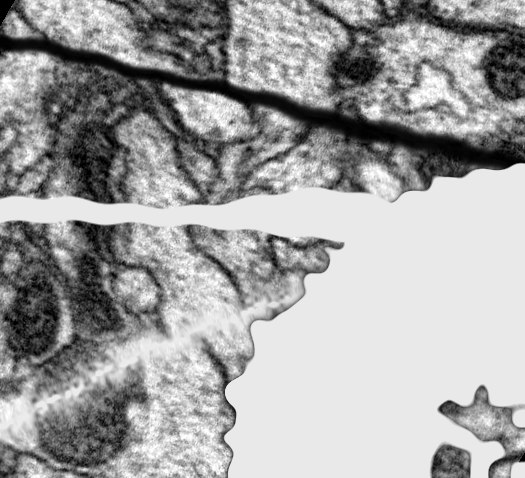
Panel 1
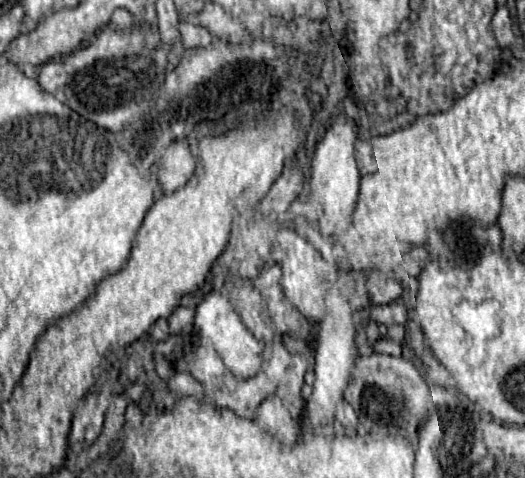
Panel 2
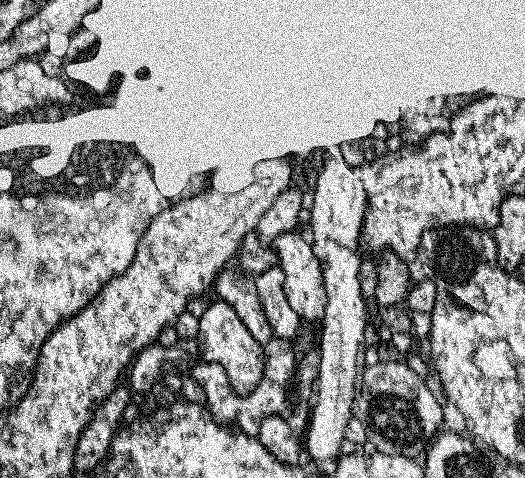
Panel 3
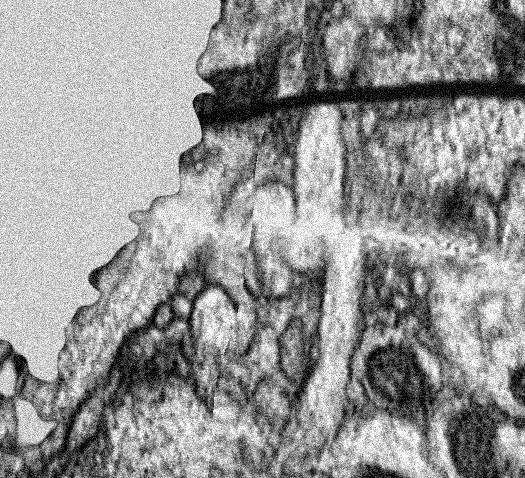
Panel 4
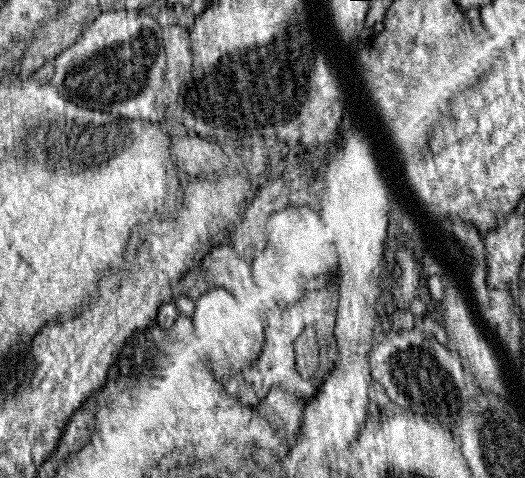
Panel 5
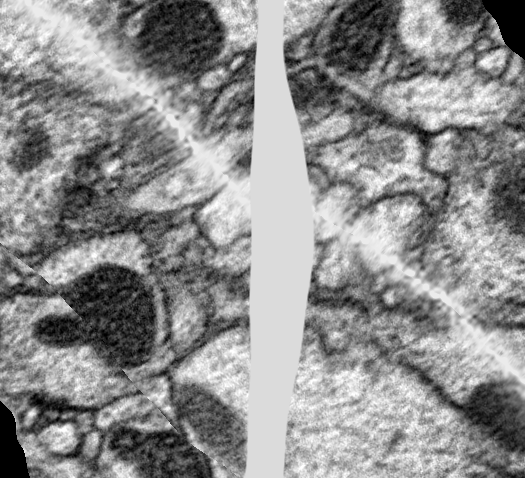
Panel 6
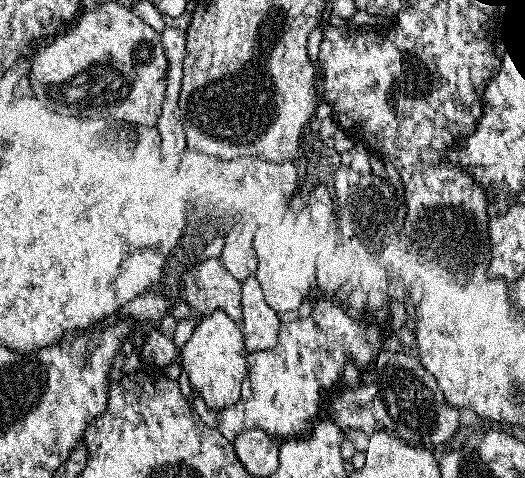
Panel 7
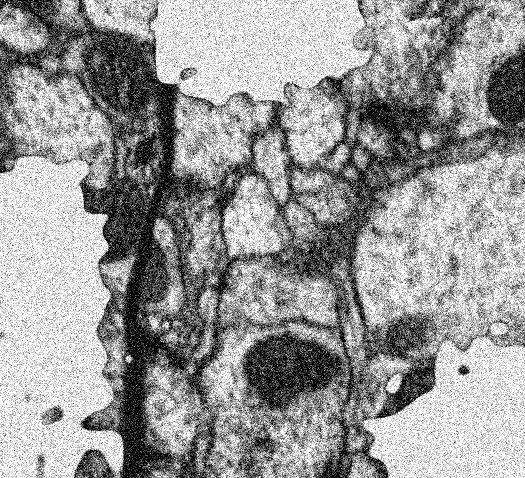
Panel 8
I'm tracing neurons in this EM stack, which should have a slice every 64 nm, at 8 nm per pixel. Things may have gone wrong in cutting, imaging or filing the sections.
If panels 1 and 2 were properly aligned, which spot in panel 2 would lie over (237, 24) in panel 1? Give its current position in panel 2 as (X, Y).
(447, 118)

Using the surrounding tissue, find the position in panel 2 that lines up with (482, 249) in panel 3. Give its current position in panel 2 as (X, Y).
(486, 239)

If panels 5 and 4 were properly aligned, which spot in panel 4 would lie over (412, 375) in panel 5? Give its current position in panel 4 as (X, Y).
(391, 376)

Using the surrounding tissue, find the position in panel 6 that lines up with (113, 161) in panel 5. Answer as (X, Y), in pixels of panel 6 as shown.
(224, 402)

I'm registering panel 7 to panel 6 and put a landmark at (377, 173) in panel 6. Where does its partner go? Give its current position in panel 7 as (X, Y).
(272, 371)

